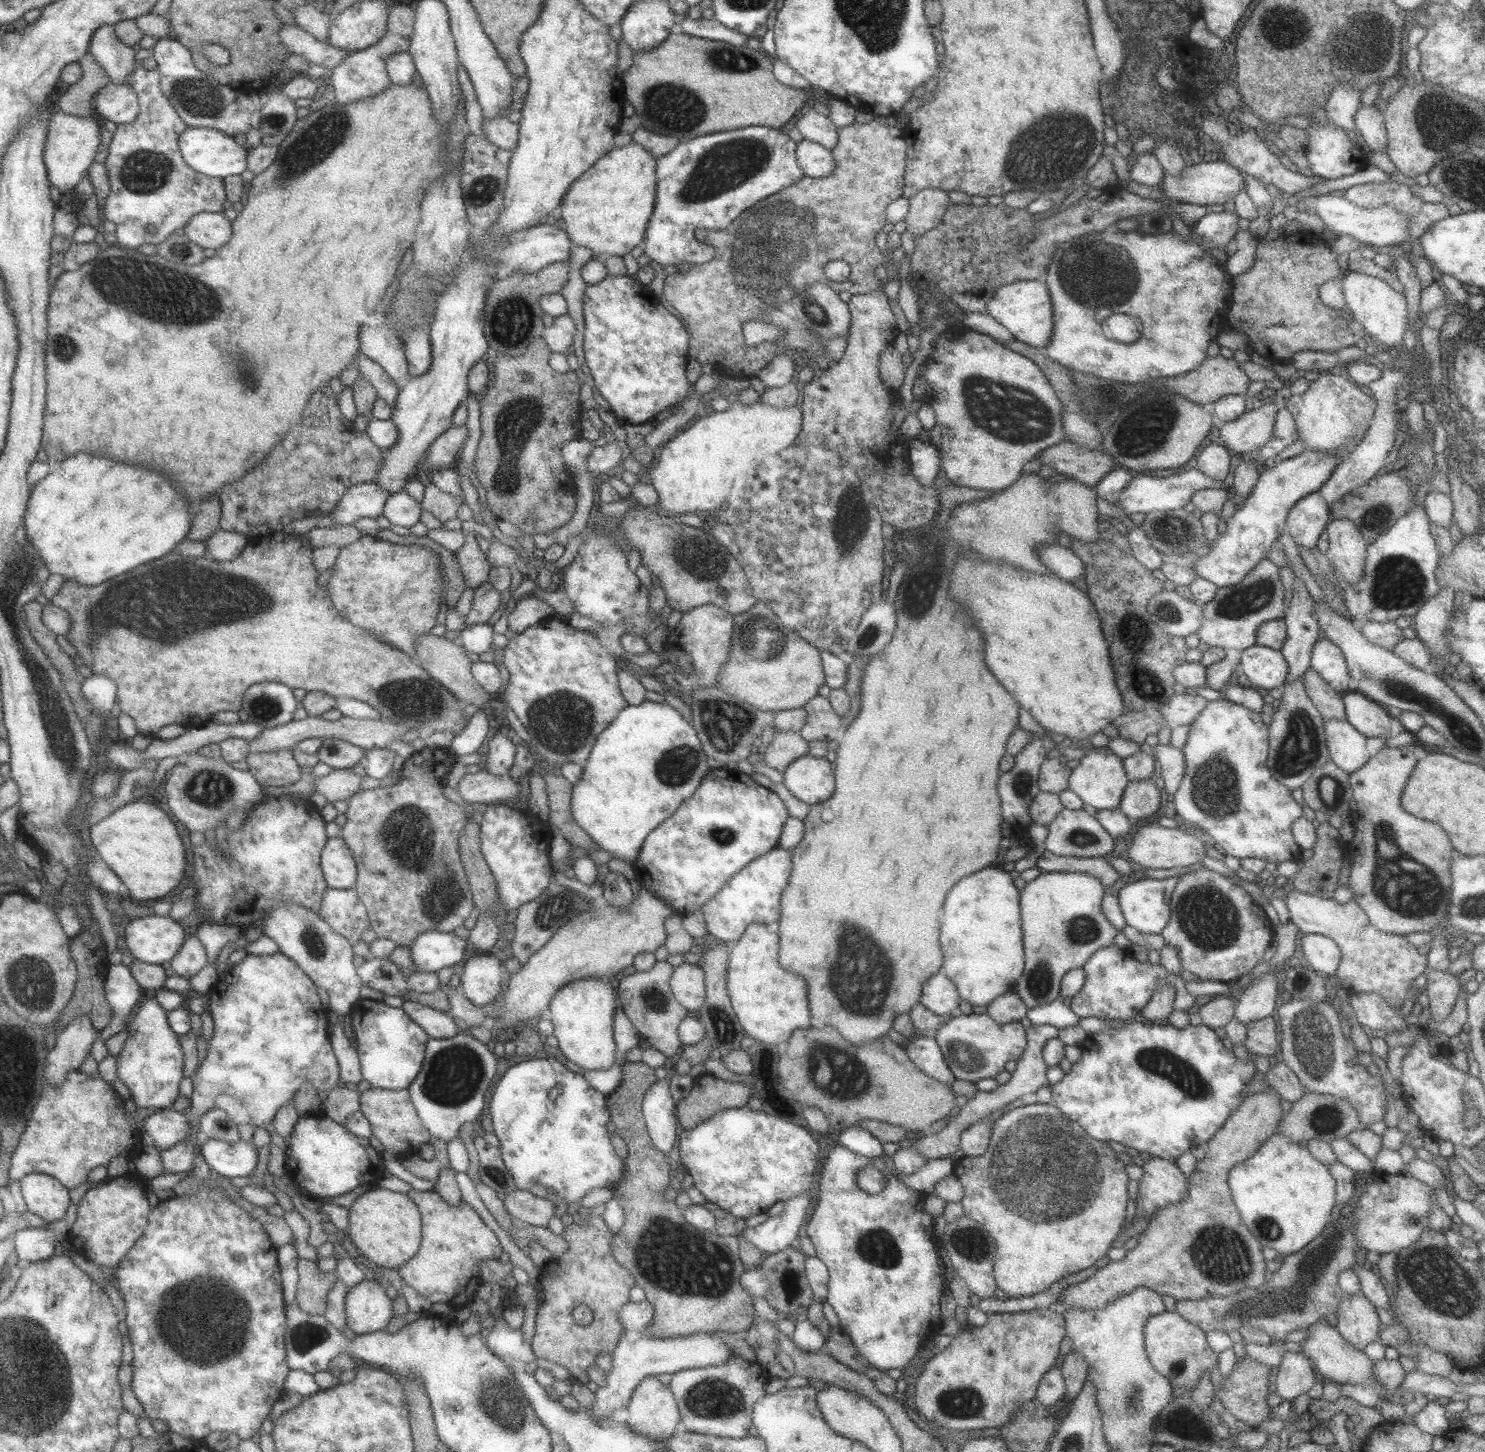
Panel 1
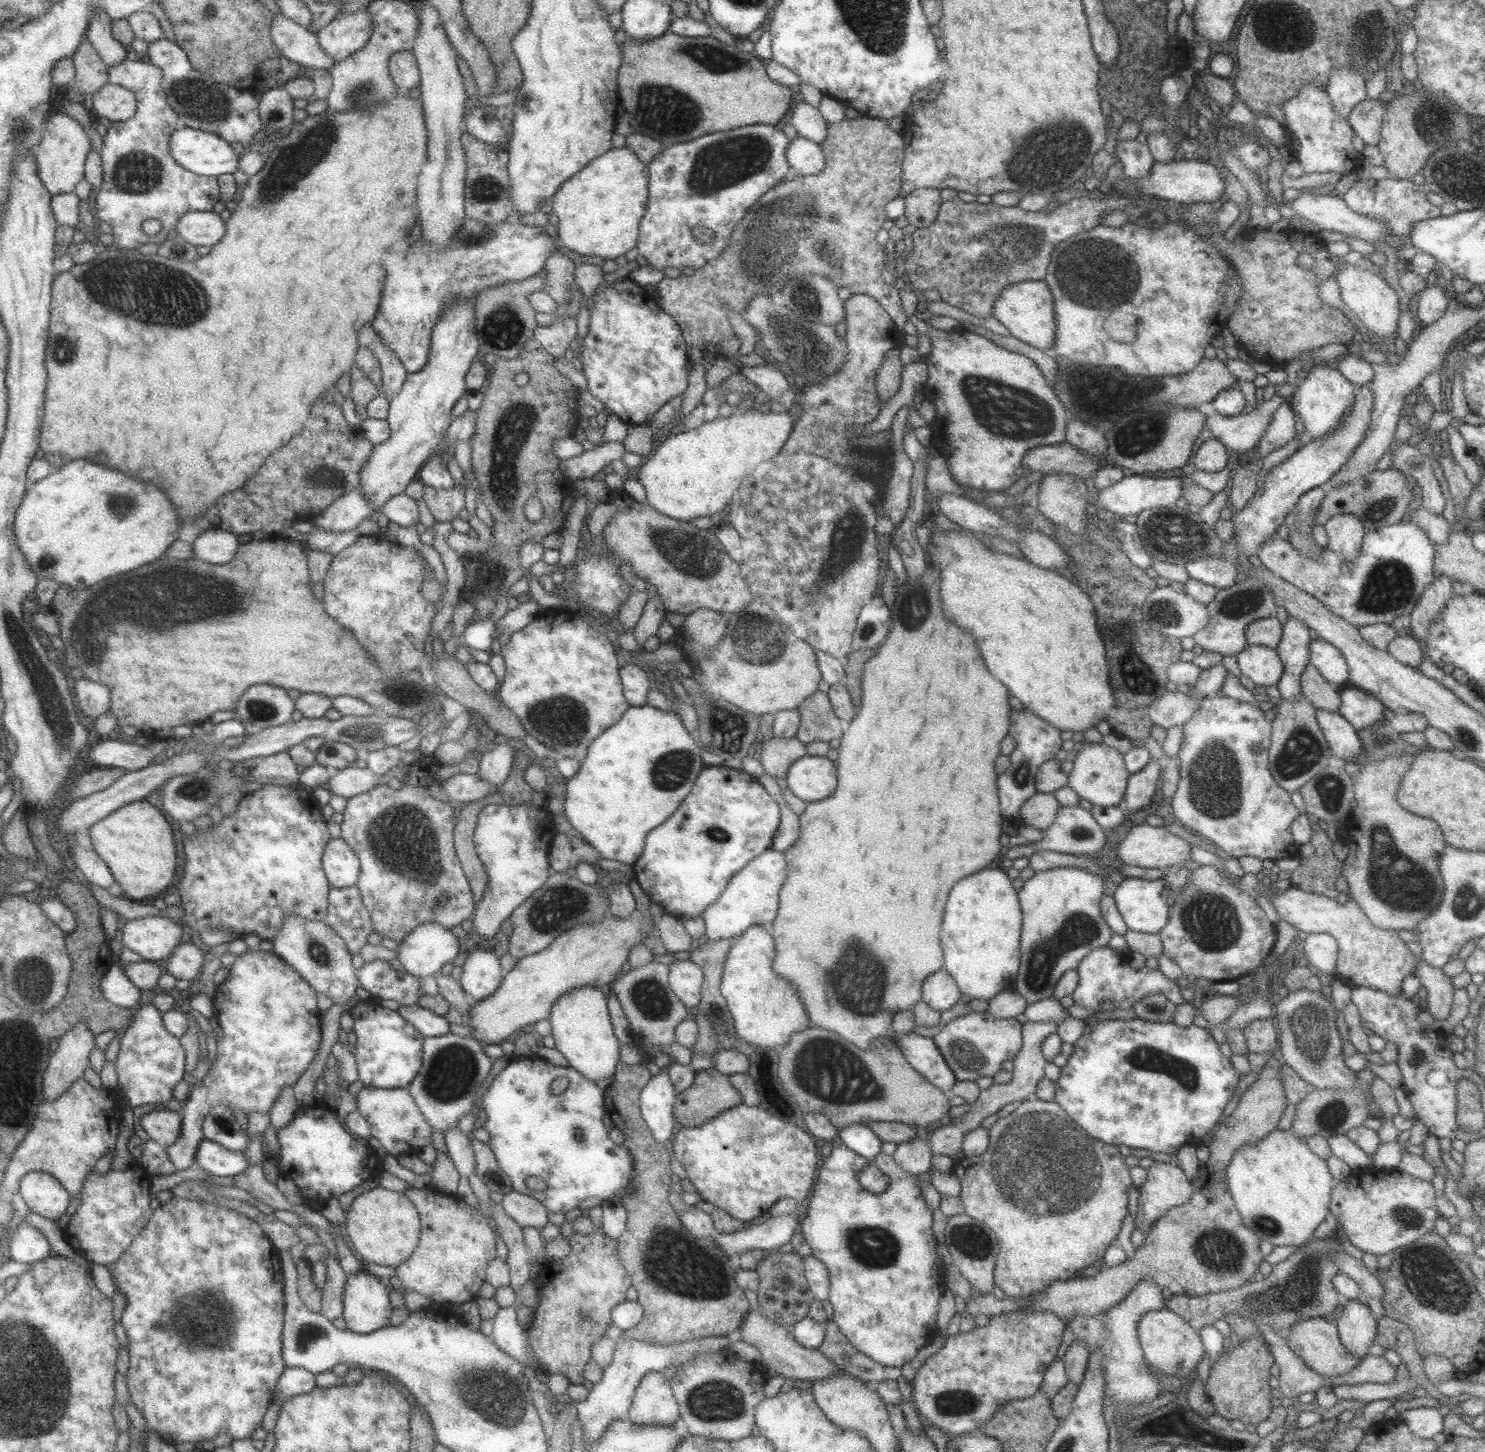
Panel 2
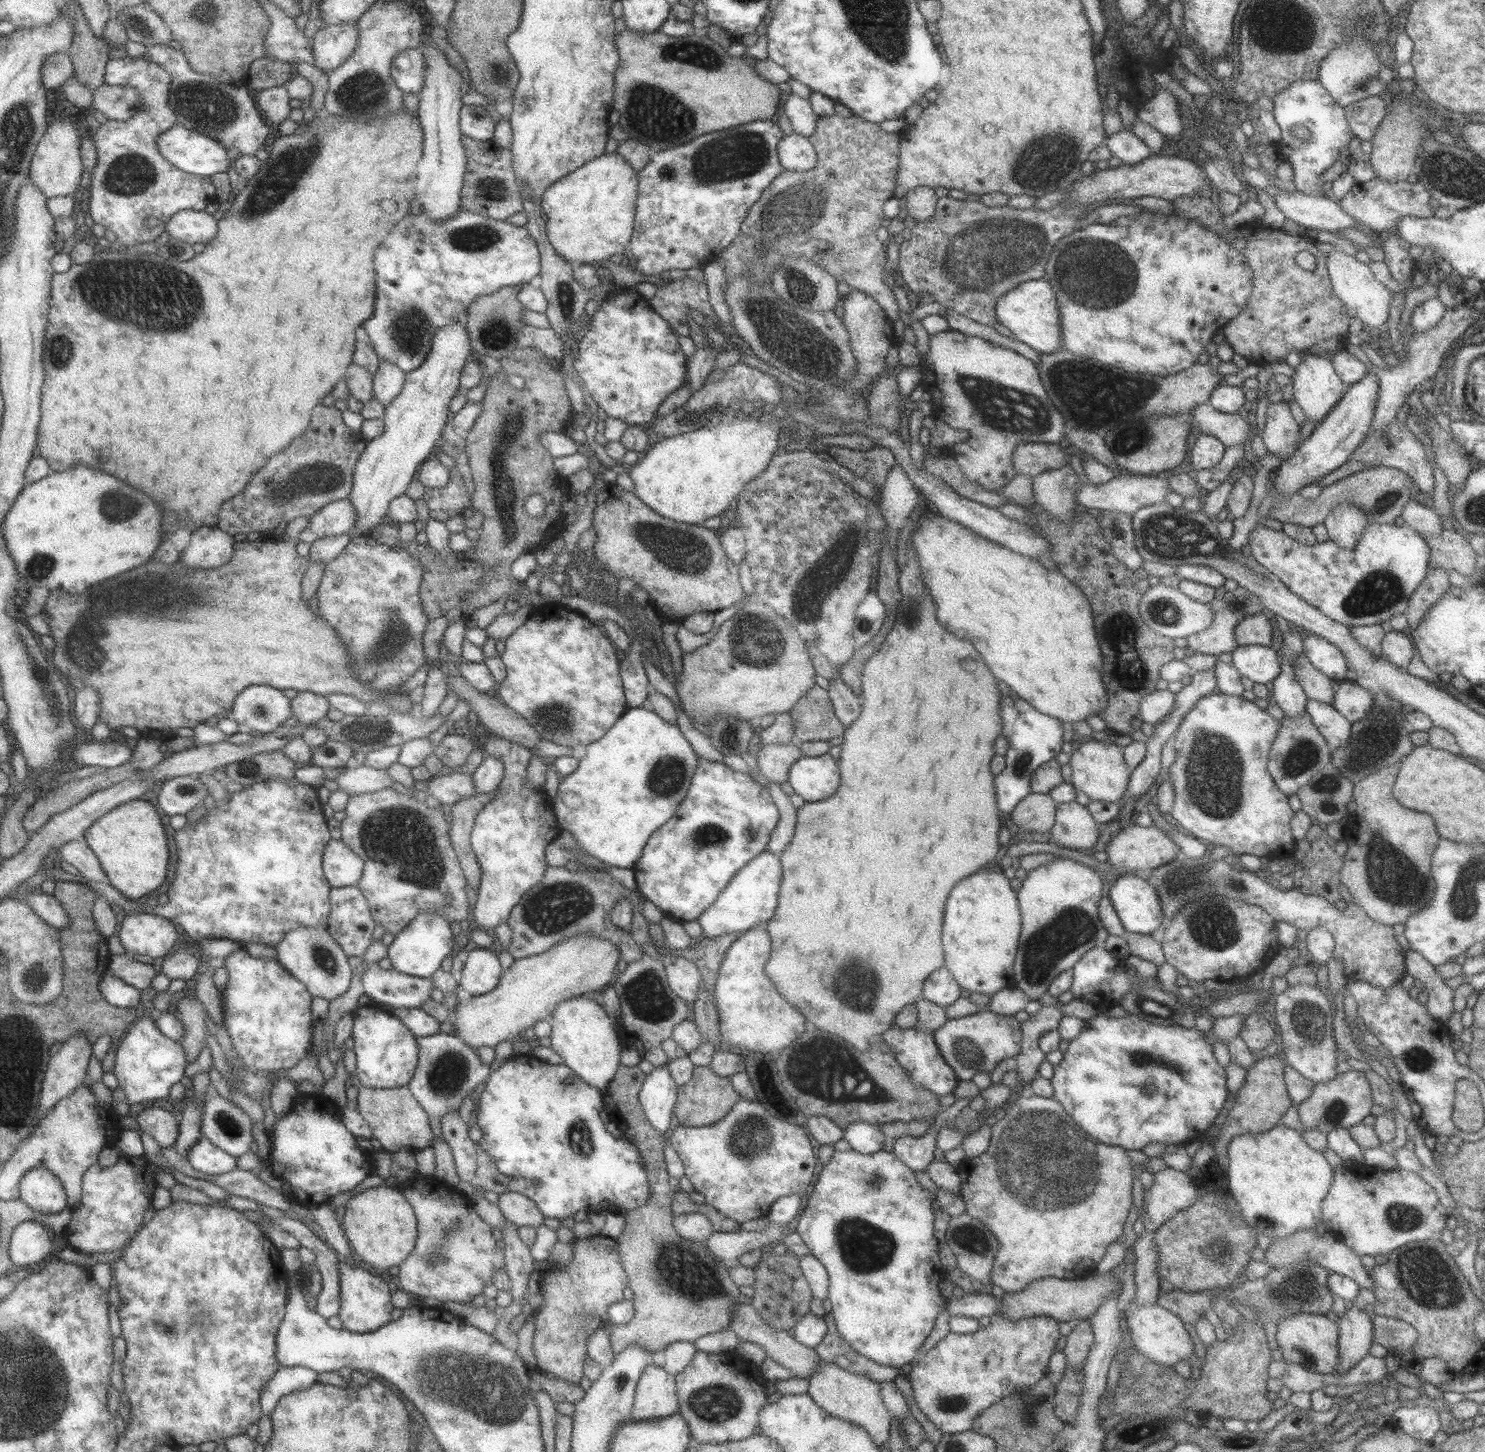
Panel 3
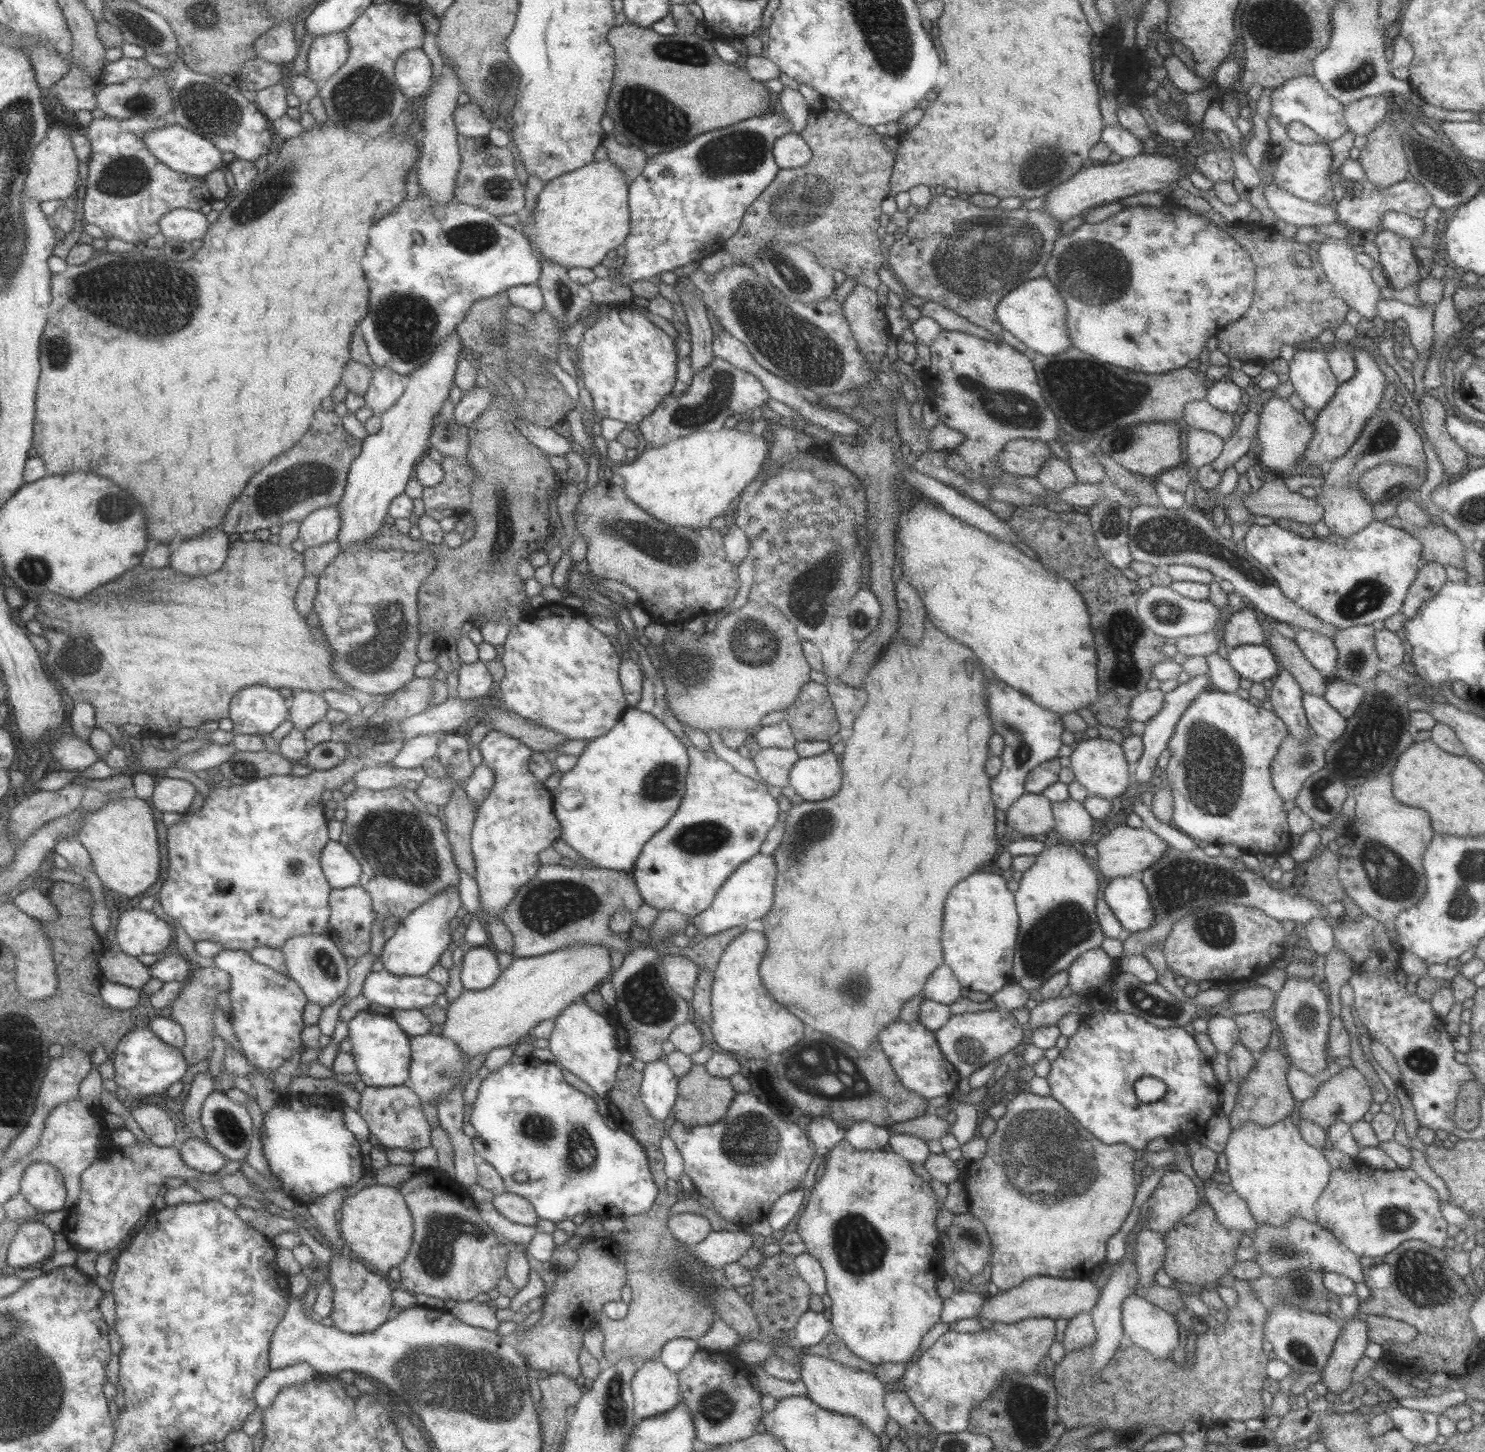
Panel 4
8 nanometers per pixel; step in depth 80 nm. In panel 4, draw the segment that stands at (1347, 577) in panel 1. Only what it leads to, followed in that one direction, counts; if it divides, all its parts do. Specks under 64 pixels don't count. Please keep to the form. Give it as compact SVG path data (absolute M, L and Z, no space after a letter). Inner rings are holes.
M1380 406L1370 418L1367 418L1364 428L1350 448L1347 448L1343 455L1331 460L1327 467L1328 471L1324 474L1325 481L1320 488L1321 492L1315 497L1324 509L1323 519L1330 532L1346 540L1347 536L1355 535L1375 520L1374 507L1359 489L1359 480L1367 470L1381 462L1390 461L1392 464L1411 466L1426 480L1426 457L1422 442L1424 440L1412 425L1412 421L1390 407L1384 409Z

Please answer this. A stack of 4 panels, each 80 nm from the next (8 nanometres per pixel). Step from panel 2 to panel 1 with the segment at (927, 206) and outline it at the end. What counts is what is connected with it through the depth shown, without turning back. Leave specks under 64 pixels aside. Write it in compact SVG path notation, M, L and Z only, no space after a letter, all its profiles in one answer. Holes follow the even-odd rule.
M924 188L909 198L910 210L904 222L907 230L916 238L942 222L950 199L947 191L938 188Z

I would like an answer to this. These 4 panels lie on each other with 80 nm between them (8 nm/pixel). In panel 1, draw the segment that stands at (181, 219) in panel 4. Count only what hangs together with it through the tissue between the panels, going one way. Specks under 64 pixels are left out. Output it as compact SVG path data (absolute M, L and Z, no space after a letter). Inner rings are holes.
M202 212L184 229L192 242L216 250L228 244L234 236L234 222L223 212Z

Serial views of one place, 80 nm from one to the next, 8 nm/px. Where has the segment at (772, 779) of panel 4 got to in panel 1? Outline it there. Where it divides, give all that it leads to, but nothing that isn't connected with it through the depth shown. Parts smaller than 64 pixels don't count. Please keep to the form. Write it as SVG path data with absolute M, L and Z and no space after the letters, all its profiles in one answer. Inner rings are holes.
M777 732L773 741L764 746L761 756L765 764L783 773L788 765L809 754L809 742L802 738L800 732Z

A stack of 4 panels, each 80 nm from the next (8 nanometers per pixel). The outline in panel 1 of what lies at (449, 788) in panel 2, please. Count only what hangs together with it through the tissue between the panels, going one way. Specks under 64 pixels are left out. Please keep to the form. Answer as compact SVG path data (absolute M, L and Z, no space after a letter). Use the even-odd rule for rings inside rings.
M482 769L475 773L467 772L455 790L465 802L490 805L502 799L511 799L520 793L520 784L511 778L510 773L494 776Z

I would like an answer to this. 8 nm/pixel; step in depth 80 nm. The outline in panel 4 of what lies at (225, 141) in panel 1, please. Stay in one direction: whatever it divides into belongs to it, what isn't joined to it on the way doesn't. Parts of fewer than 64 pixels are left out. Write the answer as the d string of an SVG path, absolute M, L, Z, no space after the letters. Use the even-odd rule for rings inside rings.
M176 124L168 127L154 129L146 136L149 142L150 151L164 164L178 172L191 176L207 177L211 172L217 171L224 166L224 152L212 140L207 140L198 132L190 130L189 127Z

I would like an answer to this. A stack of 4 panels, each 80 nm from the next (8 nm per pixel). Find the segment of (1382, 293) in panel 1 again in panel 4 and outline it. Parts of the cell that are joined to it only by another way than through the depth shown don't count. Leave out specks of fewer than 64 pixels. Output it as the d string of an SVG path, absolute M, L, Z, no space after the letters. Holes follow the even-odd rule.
M1330 237L1321 242L1317 253L1323 271L1326 273L1328 280L1331 280L1335 291L1347 302L1352 310L1369 320L1373 320L1377 316L1376 303L1380 300L1379 287L1372 281L1370 270L1364 268L1357 261L1357 253L1352 249L1350 241Z

